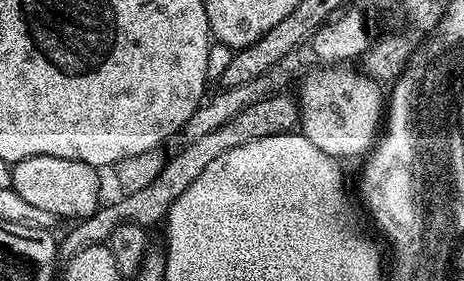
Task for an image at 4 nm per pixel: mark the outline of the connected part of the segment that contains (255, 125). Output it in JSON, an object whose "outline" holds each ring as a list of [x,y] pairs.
{"outline":[[[274,93],[269,98],[253,103],[249,107],[239,111],[236,116],[229,119],[227,123],[217,127],[215,131],[200,137],[197,141],[186,142],[172,158],[169,157],[159,175],[150,183],[155,191],[155,197],[171,197],[176,201],[188,190],[189,184],[193,183],[197,176],[209,167],[214,159],[223,155],[225,151],[232,150],[233,147],[243,146],[253,139],[265,138],[269,135],[292,132],[299,120],[299,104],[294,96],[280,95]]]}

